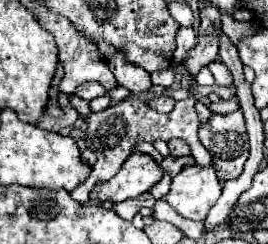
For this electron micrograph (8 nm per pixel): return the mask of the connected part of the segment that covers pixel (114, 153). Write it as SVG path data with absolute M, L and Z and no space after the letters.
M71 95L71 105L77 109L79 115L83 115L85 119L89 119L89 127L87 127L87 147L91 147L97 155L97 163L93 165L93 171L89 175L87 181L83 181L83 185L79 185L77 189L71 191L71 197L79 203L87 203L89 201L89 193L93 191L95 185L103 183L103 181L109 181L113 175L117 175L117 171L121 169L121 165L125 163L125 159L131 155L133 147L141 141L149 141L153 143L155 139L163 139L163 141L169 141L169 139L183 139L187 141L187 145L191 145L191 153L197 161L197 165L203 165L203 167L213 167L213 157L209 155L209 151L201 145L199 137L197 137L197 129L199 129L199 119L197 119L197 113L193 109L193 103L196 102L195 97L189 97L189 99L183 99L183 101L177 101L173 111L171 113L159 113L155 109L151 109L145 101L141 101L139 97L127 97L107 109L103 109L101 113L91 113L89 109L89 101L77 97L77 95Z

